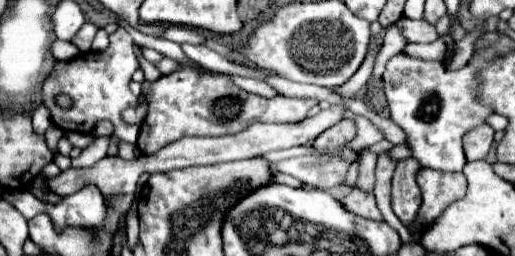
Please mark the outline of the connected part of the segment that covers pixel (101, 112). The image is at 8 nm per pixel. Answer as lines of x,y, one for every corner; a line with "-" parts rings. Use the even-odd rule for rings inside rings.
119,27
109,36
110,44
103,53
81,53
79,57
57,63
55,71
47,77
43,85
43,101
51,111
51,119
57,127
65,131
91,133
99,119
111,119
115,125
115,133
123,141
136,144
140,127
127,125
121,119
121,111
127,107
139,107
139,97
135,97
129,89
131,73
140,68
137,55
133,51
134,41
124,28
-
55,95
67,95
71,99
71,107
59,107
55,103

